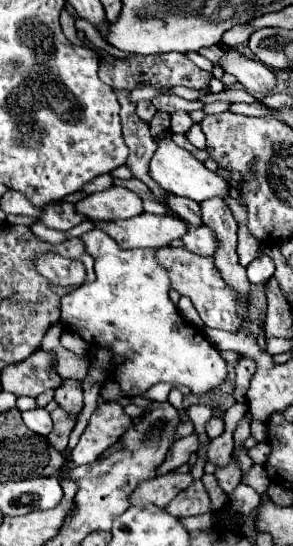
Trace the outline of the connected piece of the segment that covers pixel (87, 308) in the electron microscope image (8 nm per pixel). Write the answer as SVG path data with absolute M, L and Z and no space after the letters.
M100 228L82 234L80 240L94 258L96 280L64 294L60 322L82 340L92 342L90 346L106 348L112 354L104 376L118 382L124 396L142 396L158 382L182 384L192 392L208 392L226 380L226 362L220 352L202 338L200 330L184 322L168 298L170 278L156 262L154 248L122 250Z

